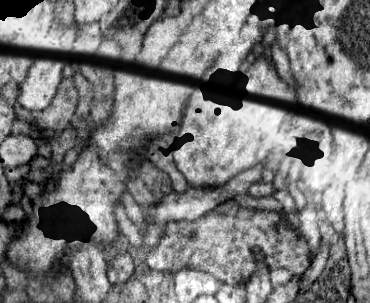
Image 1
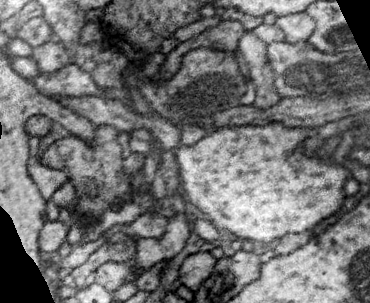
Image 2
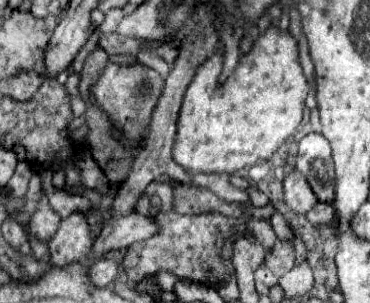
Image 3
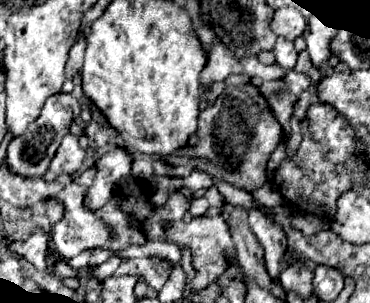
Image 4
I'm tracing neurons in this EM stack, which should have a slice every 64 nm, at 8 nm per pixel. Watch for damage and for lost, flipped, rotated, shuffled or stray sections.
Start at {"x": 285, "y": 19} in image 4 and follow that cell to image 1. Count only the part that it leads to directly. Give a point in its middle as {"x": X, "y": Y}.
{"x": 91, "y": 1}

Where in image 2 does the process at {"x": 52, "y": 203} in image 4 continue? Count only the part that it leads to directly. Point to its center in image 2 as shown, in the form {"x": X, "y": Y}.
{"x": 150, "y": 283}

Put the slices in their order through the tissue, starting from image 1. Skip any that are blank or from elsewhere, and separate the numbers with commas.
1, 3, 2, 4

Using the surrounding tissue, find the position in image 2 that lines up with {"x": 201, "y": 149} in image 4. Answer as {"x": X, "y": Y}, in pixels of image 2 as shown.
{"x": 185, "y": 135}

